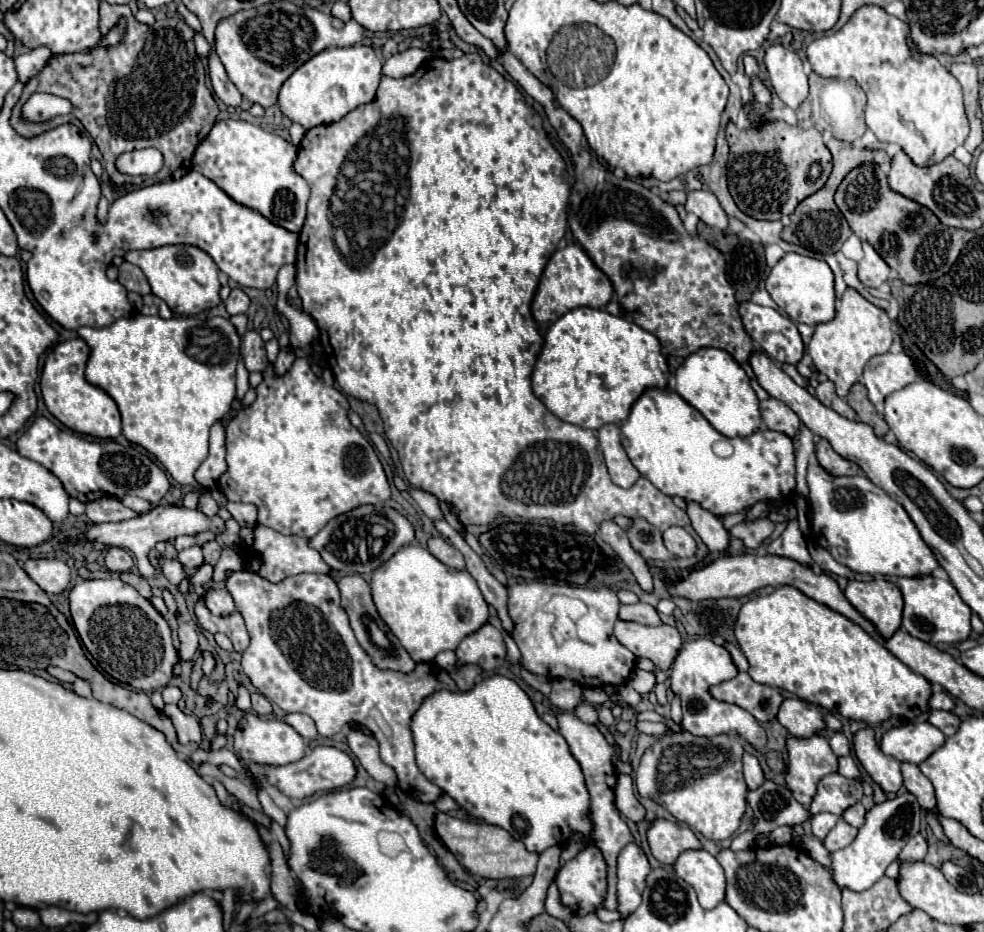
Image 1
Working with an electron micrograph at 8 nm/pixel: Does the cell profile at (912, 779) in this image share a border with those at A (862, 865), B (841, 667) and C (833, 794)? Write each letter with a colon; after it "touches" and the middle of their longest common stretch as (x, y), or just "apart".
A: touches (915, 798)
B: apart
C: apart

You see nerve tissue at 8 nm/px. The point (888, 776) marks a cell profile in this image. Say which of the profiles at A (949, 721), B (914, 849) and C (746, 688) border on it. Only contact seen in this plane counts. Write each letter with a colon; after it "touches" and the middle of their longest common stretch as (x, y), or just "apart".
A: apart
B: apart
C: apart

